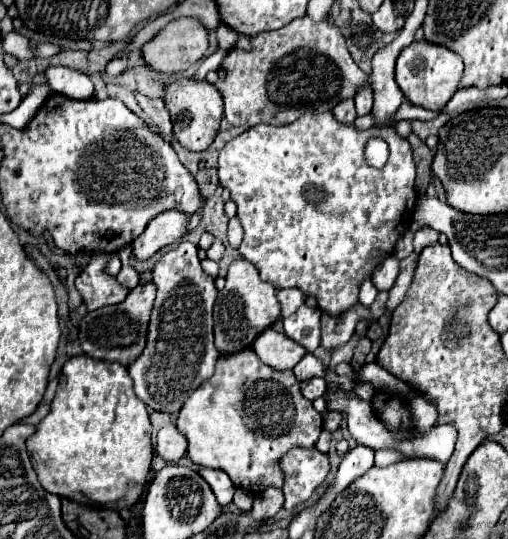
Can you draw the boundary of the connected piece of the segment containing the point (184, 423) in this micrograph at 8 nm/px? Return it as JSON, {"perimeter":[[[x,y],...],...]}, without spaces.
{"perimeter":[[[247,348],[239,354],[221,356],[217,360],[215,374],[187,398],[175,426],[189,440],[187,454],[193,464],[223,470],[237,488],[261,494],[267,486],[283,486],[283,474],[279,468],[281,454],[287,452],[291,446],[311,448],[319,438],[323,418],[313,408],[313,404],[303,398],[299,380],[295,378],[293,370],[273,370],[271,366],[265,366],[253,350]]]}

